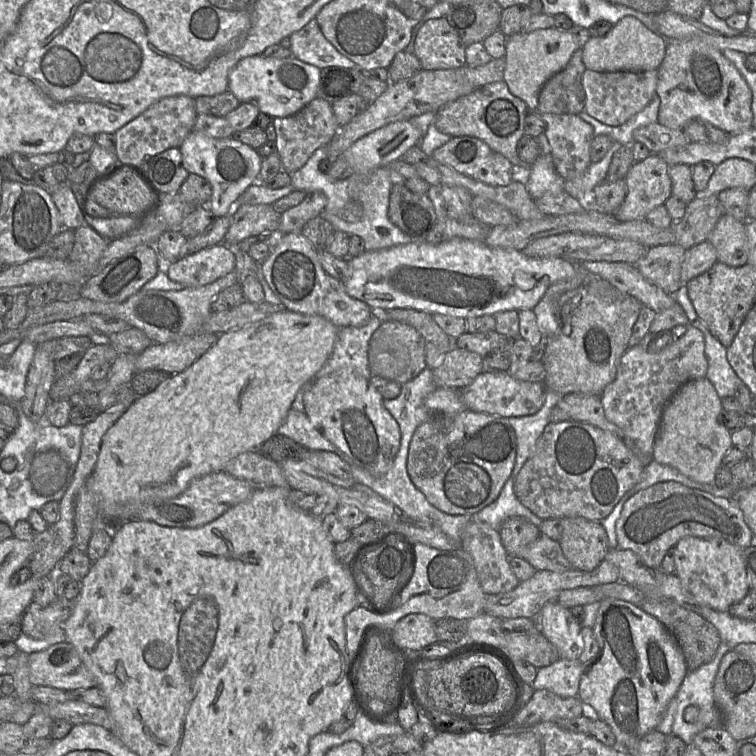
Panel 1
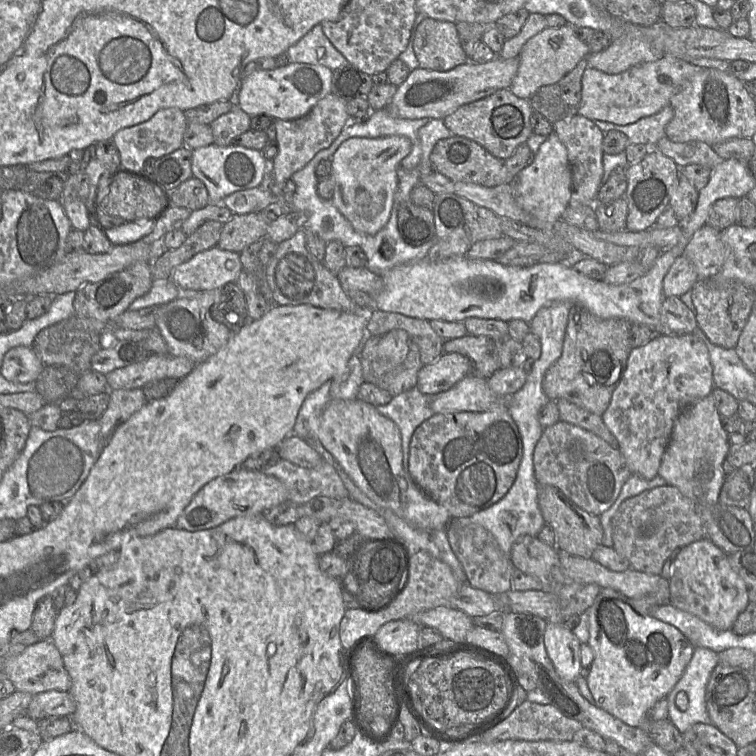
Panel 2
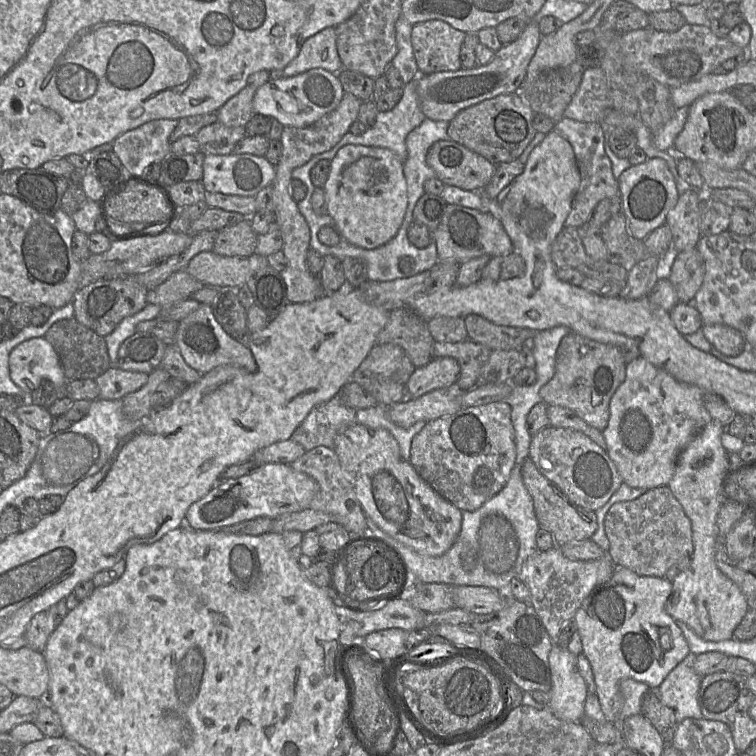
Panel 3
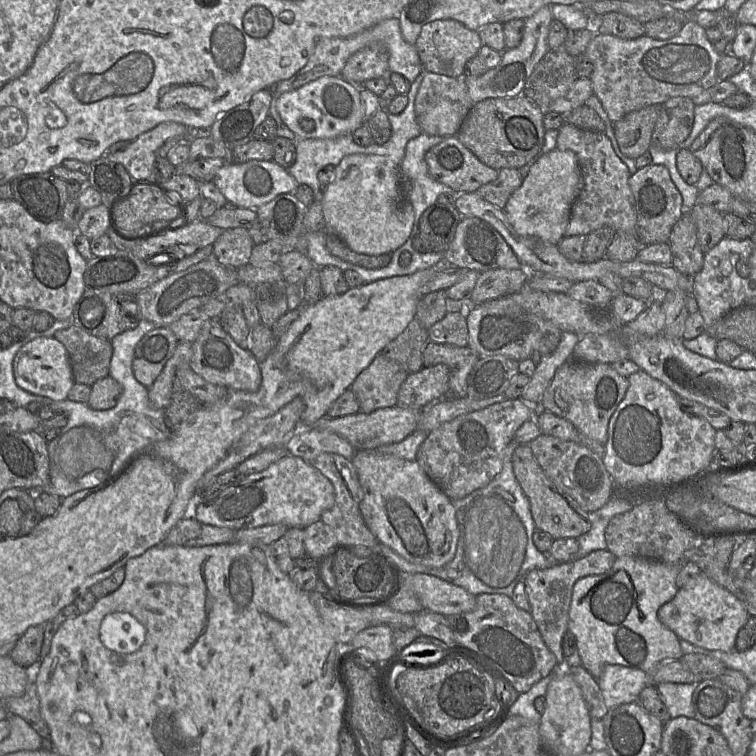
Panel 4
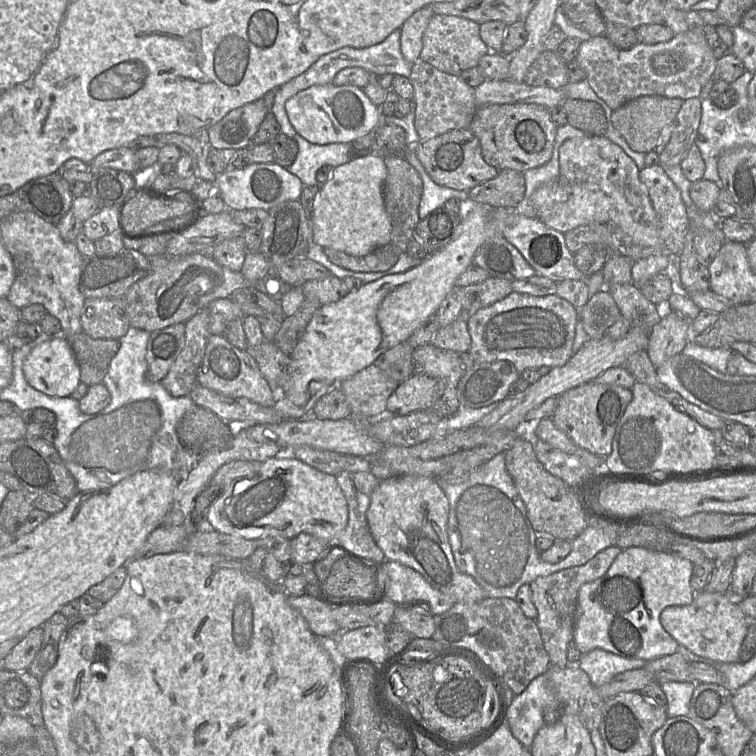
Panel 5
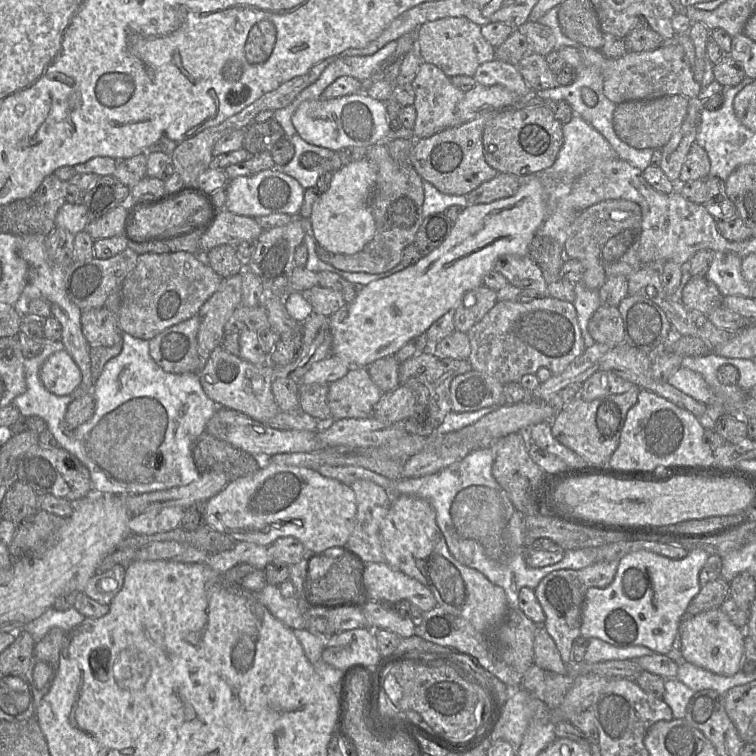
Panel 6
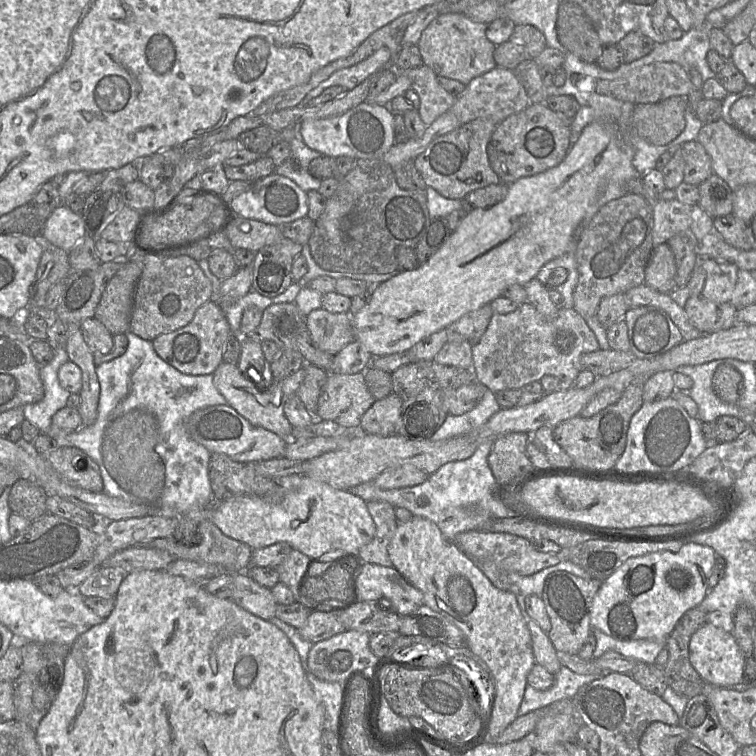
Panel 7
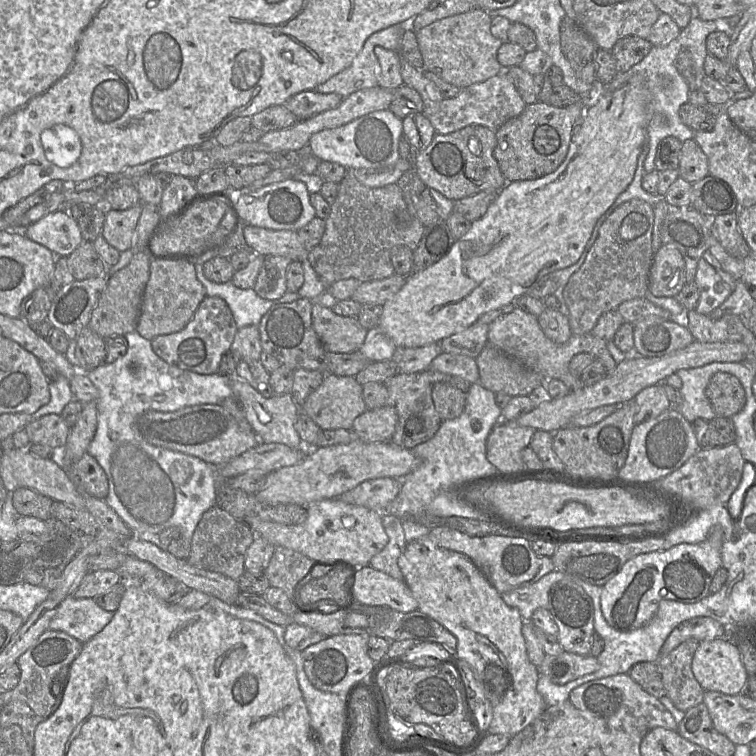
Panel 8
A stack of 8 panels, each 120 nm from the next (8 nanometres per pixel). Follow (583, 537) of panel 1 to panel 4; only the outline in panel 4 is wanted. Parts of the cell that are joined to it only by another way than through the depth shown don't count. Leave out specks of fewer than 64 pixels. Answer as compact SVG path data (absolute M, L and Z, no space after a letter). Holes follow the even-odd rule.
M517 445L512 454L512 467L523 493L529 500L536 529L547 533L553 539L577 538L590 529L589 512L556 488L538 465L529 445Z

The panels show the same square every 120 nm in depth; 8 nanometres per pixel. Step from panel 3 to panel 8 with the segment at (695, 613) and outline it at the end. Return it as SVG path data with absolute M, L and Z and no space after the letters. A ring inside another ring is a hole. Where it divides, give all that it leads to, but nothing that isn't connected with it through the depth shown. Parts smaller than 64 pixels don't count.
M724 637L699 642L692 672L705 691L740 694L748 678L737 645Z

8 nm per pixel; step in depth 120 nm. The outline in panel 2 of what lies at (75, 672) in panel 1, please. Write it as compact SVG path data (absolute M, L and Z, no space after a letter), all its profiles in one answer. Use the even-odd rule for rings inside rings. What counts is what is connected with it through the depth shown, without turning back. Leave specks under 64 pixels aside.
M39 640L15 656L6 656L2 670L15 690L33 696L48 691L68 691L70 676L62 656L50 640Z

